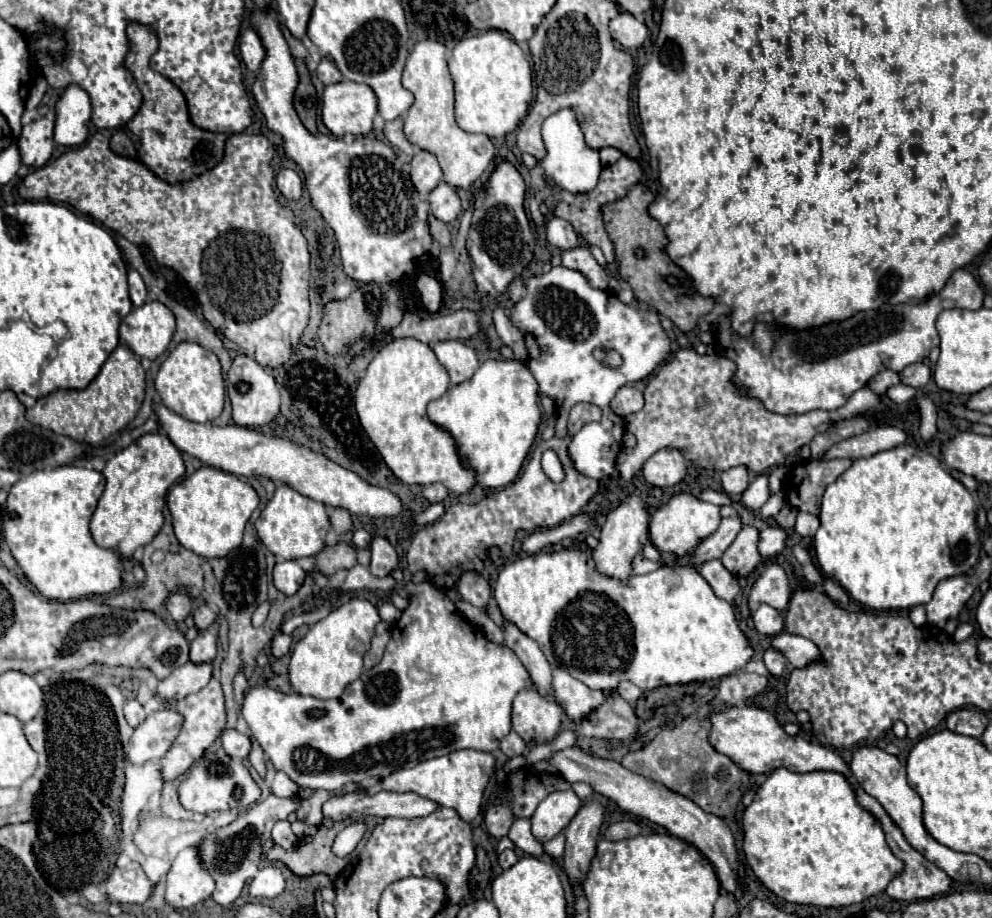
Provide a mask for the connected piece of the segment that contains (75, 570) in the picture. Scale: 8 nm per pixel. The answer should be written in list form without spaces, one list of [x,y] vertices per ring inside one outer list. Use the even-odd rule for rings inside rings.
[[[61,466],[55,470],[37,470],[21,478],[9,488],[9,496],[3,512],[3,538],[11,548],[13,558],[27,576],[27,580],[49,600],[69,602],[93,594],[109,594],[121,588],[121,572],[127,564],[117,552],[99,548],[89,532],[89,520],[103,494],[105,478],[97,470],[83,466]]]

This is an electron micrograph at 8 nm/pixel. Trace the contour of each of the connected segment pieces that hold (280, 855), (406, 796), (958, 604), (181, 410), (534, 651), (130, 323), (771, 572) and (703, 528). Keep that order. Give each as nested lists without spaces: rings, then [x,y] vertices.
[[[335,824],[331,832],[319,832],[311,842],[301,844],[293,850],[283,850],[281,846],[273,846],[267,852],[269,860],[281,860],[295,876],[311,876],[311,874],[327,874],[331,878],[339,876],[343,868],[349,864],[347,858],[337,858],[331,852],[331,836],[335,836],[345,824]]]
[[[363,790],[347,792],[341,798],[331,798],[323,804],[323,816],[341,820],[361,820],[363,816],[399,816],[399,818],[419,818],[429,816],[439,806],[415,792],[379,792],[375,796],[367,796]]]
[[[961,574],[955,578],[945,578],[943,582],[939,582],[931,602],[925,606],[929,624],[943,628],[947,620],[957,618],[961,608],[965,606],[965,602],[971,598],[973,590],[975,588],[967,574]]]
[[[181,342],[169,354],[169,358],[161,364],[157,372],[155,388],[169,410],[193,422],[211,422],[223,410],[225,382],[221,374],[221,364],[213,352],[203,350],[195,342]]]
[[[513,622],[503,624],[503,636],[505,644],[517,654],[517,658],[523,662],[527,672],[531,674],[537,690],[541,696],[551,696],[551,666],[547,658],[543,656],[541,648],[535,640],[525,636]]]
[[[147,302],[133,308],[119,326],[119,338],[141,358],[161,356],[175,332],[175,316],[161,302]]]
[[[771,564],[765,566],[763,572],[759,574],[759,578],[755,580],[749,598],[747,598],[747,606],[751,610],[751,614],[757,610],[757,606],[761,602],[773,606],[775,610],[785,610],[789,604],[789,596],[791,596],[791,588],[789,588],[789,578],[783,572],[781,566]]]
[[[677,494],[667,504],[663,504],[661,508],[657,508],[653,512],[651,522],[649,522],[649,536],[659,552],[685,556],[701,540],[711,536],[719,528],[719,522],[721,522],[719,506],[715,506],[711,502],[701,502],[693,494]]]

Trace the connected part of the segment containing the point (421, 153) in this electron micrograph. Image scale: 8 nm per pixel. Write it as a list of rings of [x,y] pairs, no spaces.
[[[417,150],[411,160],[411,180],[421,196],[427,196],[441,180],[443,170],[435,158],[435,154],[427,150]]]

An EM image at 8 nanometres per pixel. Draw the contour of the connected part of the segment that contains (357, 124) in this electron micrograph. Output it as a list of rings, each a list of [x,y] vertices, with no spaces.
[[[341,80],[331,84],[323,92],[321,118],[325,126],[335,134],[369,134],[373,130],[373,118],[377,114],[377,98],[371,86]]]

